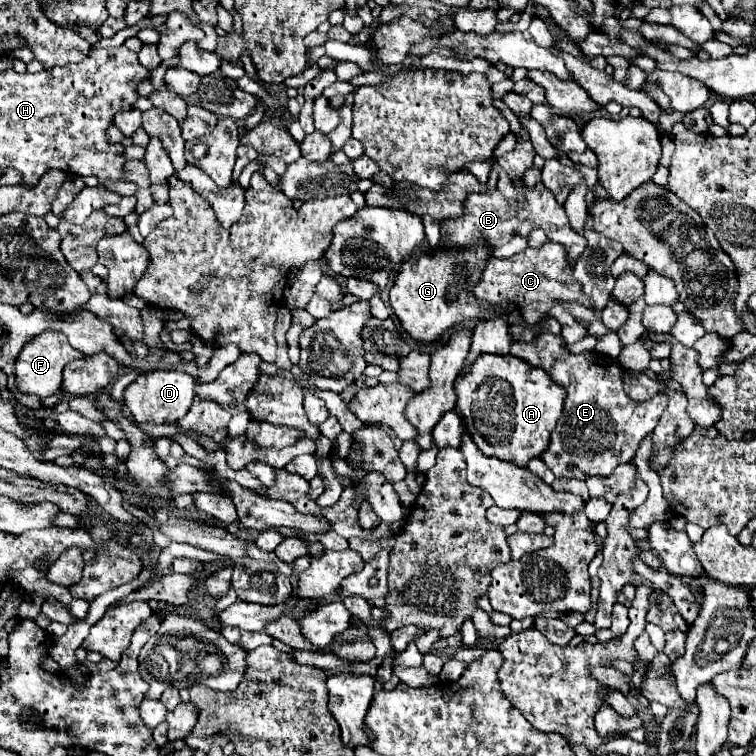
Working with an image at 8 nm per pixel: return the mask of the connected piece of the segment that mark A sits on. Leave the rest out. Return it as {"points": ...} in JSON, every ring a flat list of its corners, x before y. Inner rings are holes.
{"points":[[484,353,476,359,468,375,454,381,456,407,466,433,484,455,512,461,526,467,530,459,540,457,550,445,550,433,562,417,566,393,550,381,548,373,532,367,518,357,500,357]]}

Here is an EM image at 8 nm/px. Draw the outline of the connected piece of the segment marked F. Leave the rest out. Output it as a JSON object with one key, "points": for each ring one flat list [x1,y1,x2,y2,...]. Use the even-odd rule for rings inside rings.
{"points":[[46,331,42,335,38,335,36,339,32,339,22,349,22,353,18,355,18,359,16,359,16,371,14,371,14,375,16,375,16,387,22,393,34,393,40,399,50,397,50,395,58,393,60,387,62,387,62,369,64,369,64,365,70,363,70,361,74,361,74,359,80,359,80,357,84,357,84,353,80,353,74,347,70,347,68,339,62,333]]}

